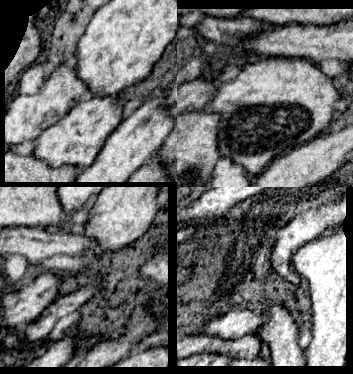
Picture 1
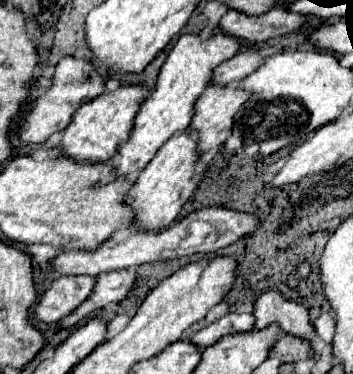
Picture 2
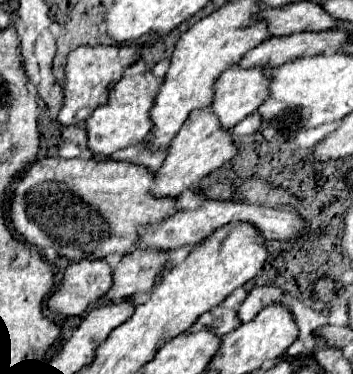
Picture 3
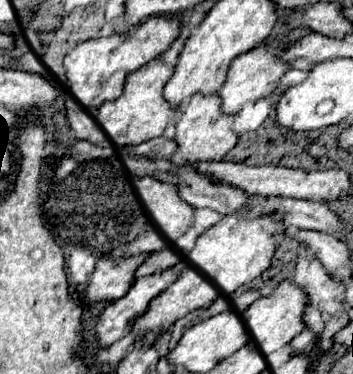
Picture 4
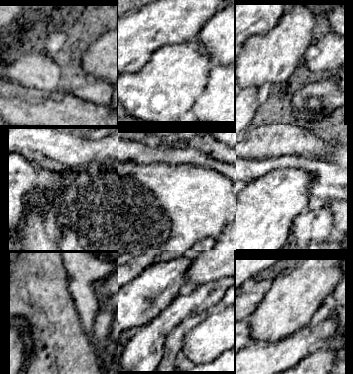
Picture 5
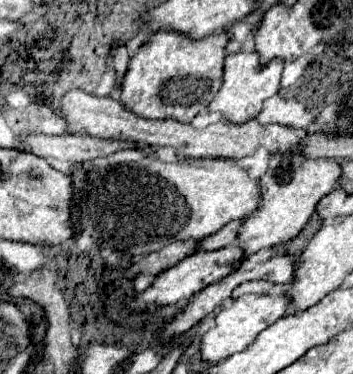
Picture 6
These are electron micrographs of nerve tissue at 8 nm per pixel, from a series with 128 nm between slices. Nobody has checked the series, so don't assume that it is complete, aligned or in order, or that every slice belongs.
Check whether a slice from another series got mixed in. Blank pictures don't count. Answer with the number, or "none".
none

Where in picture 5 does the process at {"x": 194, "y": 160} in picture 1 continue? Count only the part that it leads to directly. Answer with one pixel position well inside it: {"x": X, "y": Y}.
{"x": 273, "y": 58}

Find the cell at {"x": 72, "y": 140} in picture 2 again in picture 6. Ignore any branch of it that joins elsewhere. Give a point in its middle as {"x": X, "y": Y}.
{"x": 171, "y": 77}

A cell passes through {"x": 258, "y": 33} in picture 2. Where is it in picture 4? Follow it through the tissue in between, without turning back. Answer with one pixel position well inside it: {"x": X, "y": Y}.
{"x": 326, "y": 19}

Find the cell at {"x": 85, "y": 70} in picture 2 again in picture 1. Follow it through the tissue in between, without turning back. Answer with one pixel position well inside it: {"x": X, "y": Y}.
{"x": 28, "y": 116}

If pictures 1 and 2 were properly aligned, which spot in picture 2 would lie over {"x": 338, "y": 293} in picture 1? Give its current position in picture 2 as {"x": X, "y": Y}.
{"x": 345, "y": 301}

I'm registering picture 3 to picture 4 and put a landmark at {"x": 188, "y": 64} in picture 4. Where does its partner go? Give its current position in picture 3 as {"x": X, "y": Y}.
{"x": 195, "y": 59}

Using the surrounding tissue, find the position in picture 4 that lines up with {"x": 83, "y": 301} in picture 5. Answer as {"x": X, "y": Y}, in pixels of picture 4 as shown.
{"x": 79, "y": 293}

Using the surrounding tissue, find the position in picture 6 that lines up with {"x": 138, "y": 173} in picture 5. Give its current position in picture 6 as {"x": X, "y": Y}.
{"x": 138, "y": 165}

